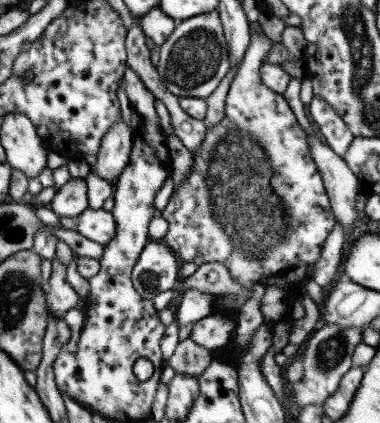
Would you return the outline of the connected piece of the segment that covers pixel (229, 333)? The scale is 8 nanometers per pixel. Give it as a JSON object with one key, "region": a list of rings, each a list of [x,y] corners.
{"region":[[[211,313],[193,324],[189,337],[202,348],[221,348],[234,340],[236,334],[232,319]]]}

